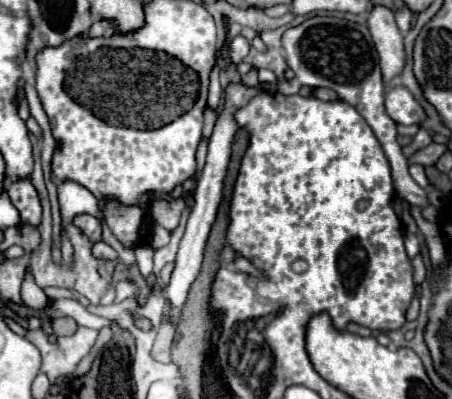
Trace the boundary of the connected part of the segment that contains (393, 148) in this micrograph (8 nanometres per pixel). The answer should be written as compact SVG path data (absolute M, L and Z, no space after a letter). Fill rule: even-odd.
M313 16L305 20L299 26L289 28L283 34L283 48L287 52L287 66L295 72L293 80L281 80L277 84L277 92L291 96L301 90L301 86L309 88L331 88L337 92L337 96L345 102L349 102L371 126L375 132L375 138L383 146L383 152L391 164L391 176L393 186L399 198L407 200L409 204L425 206L427 204L427 192L415 184L415 180L409 176L409 164L407 158L401 152L401 146L397 142L397 124L389 118L385 112L385 88L381 80L379 58L373 50L373 40L369 34L369 28L363 24L355 24L343 18L333 16Z

